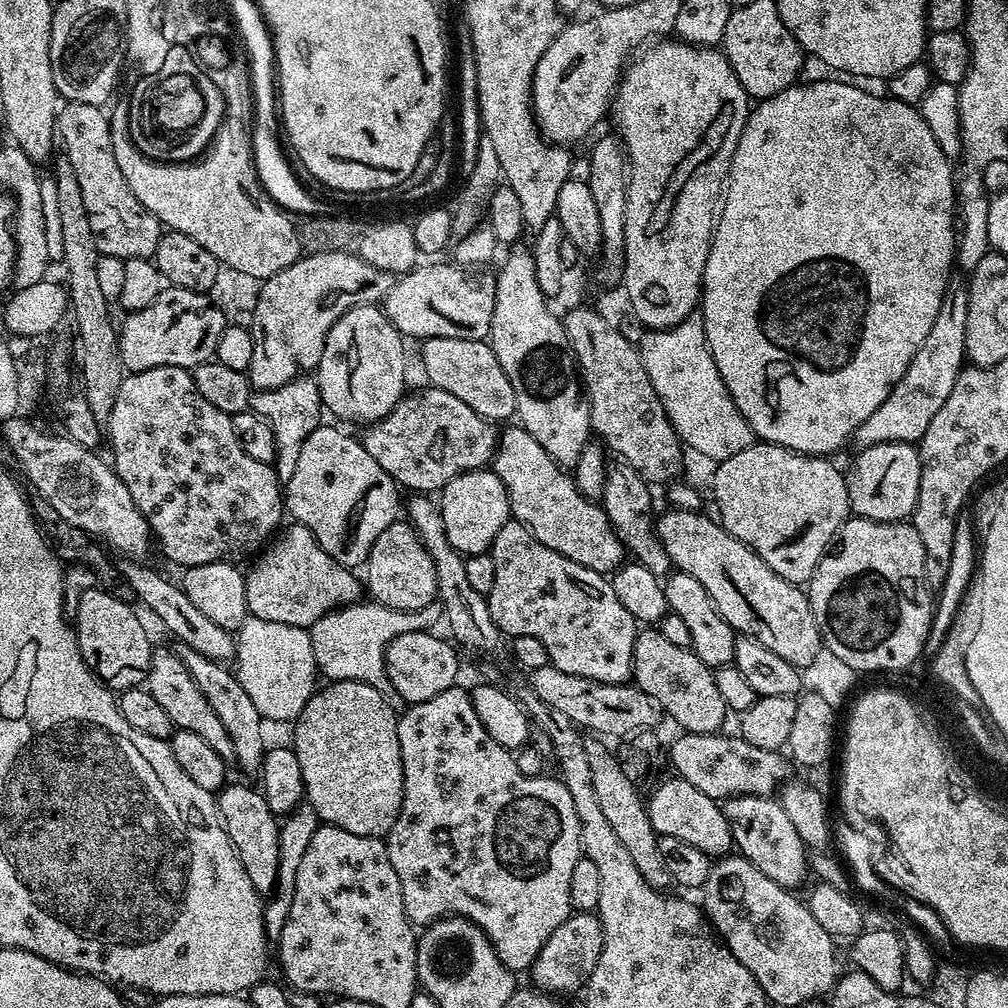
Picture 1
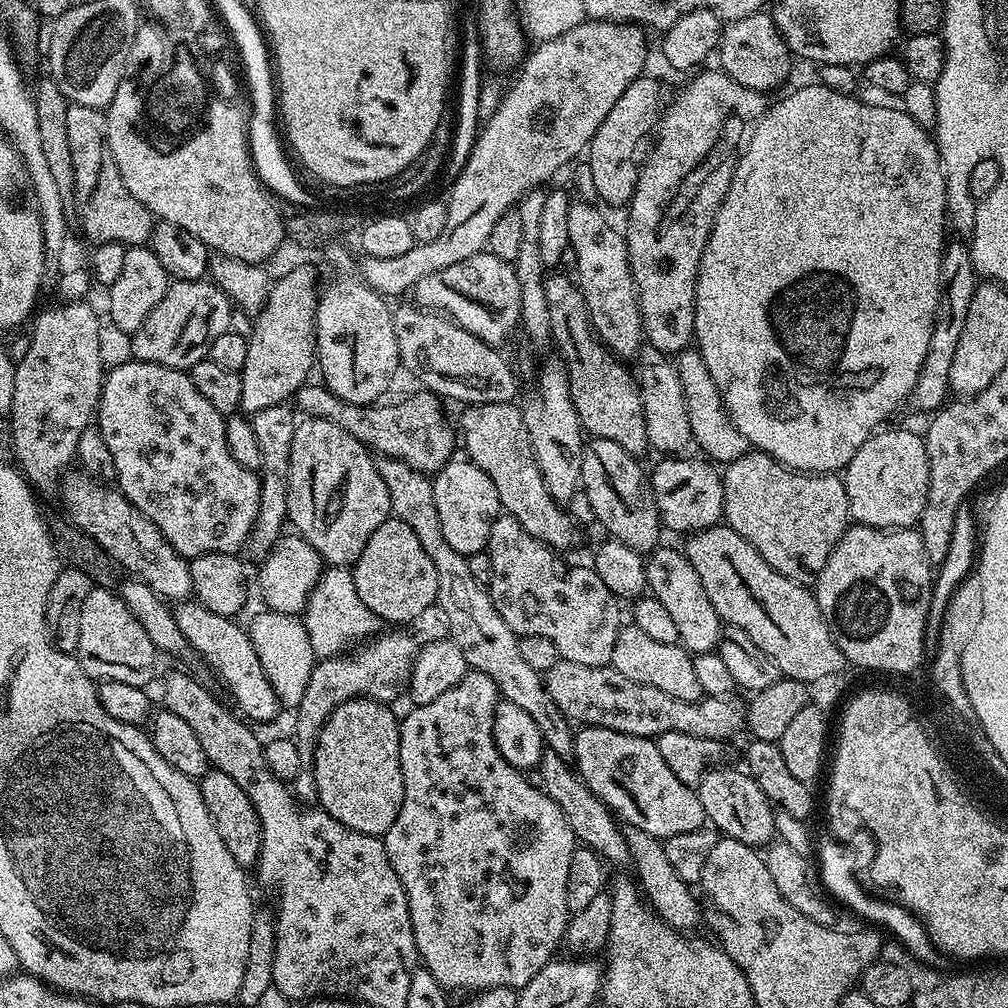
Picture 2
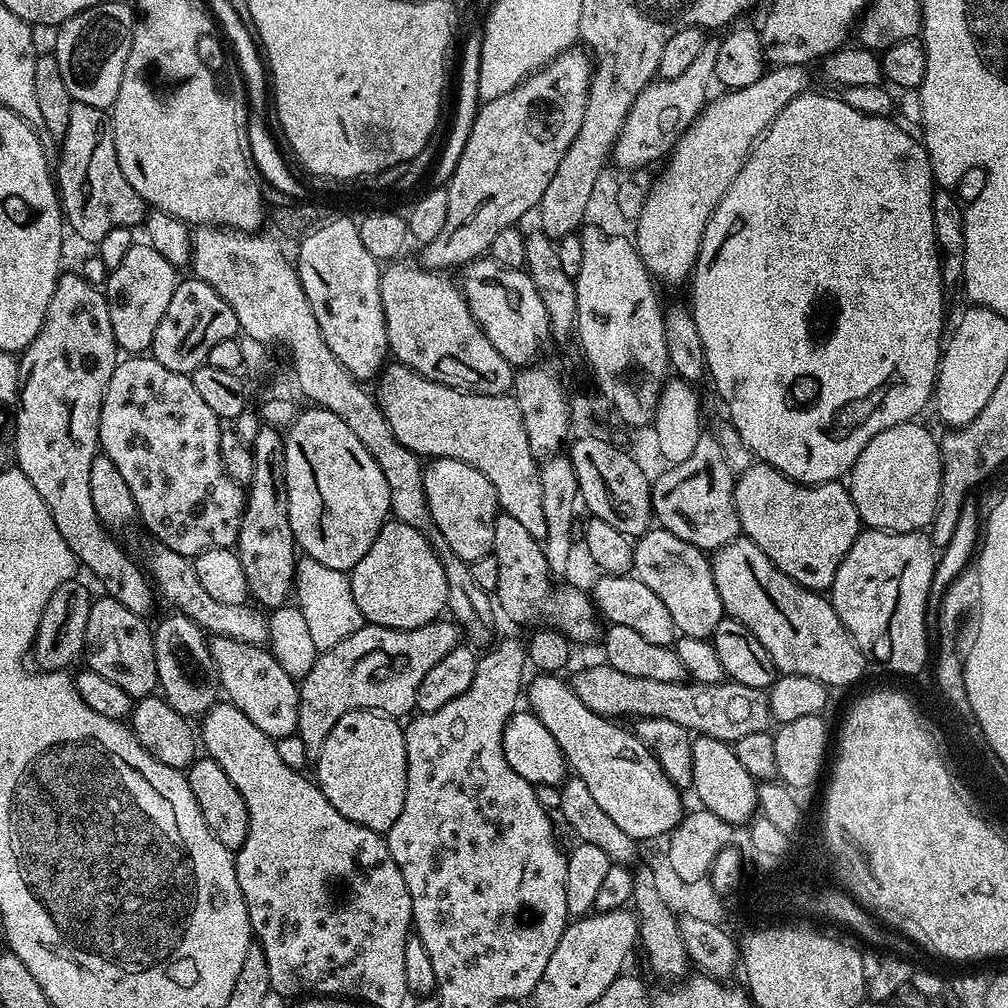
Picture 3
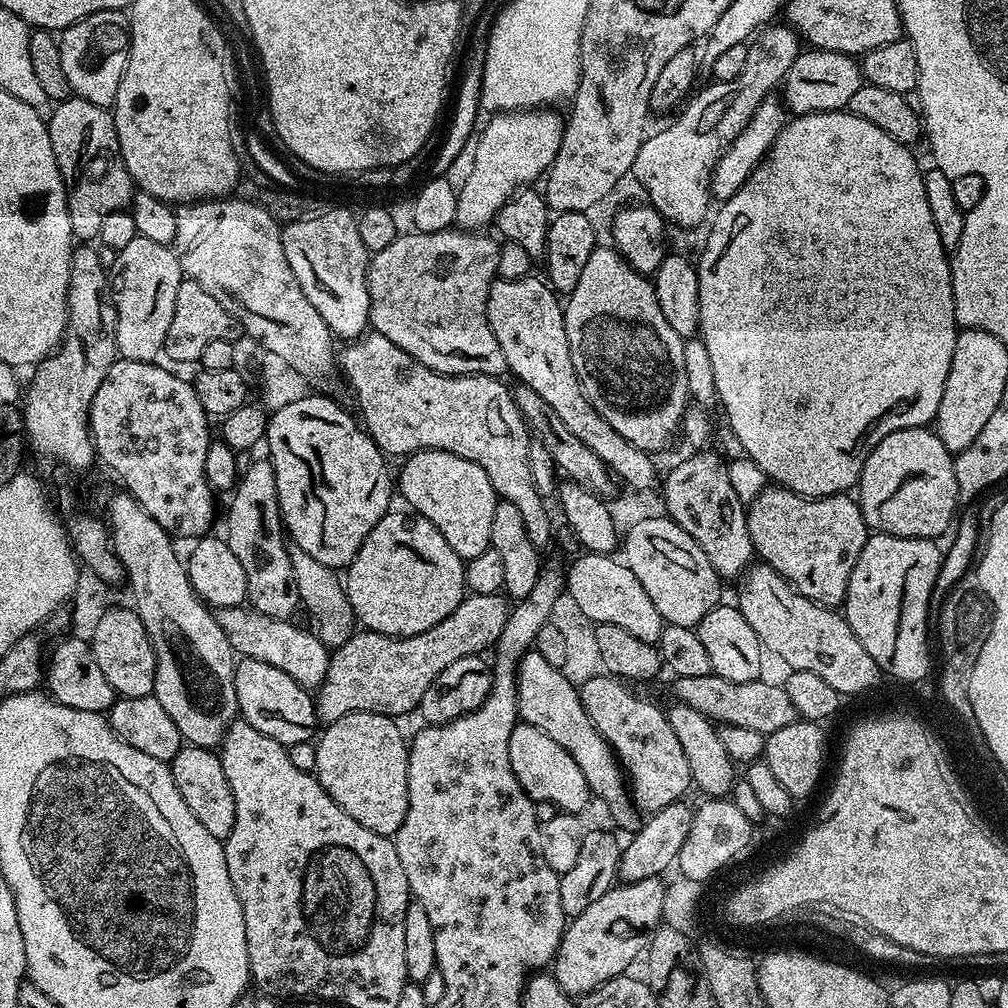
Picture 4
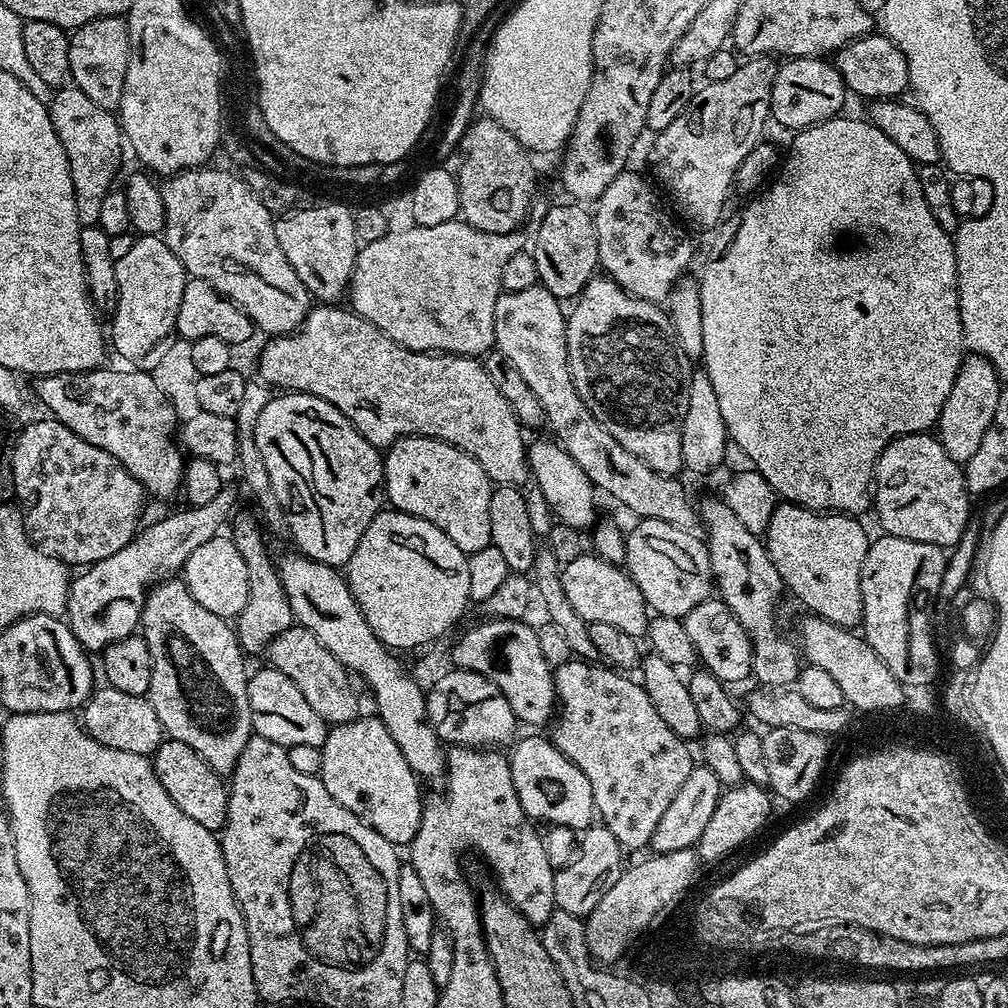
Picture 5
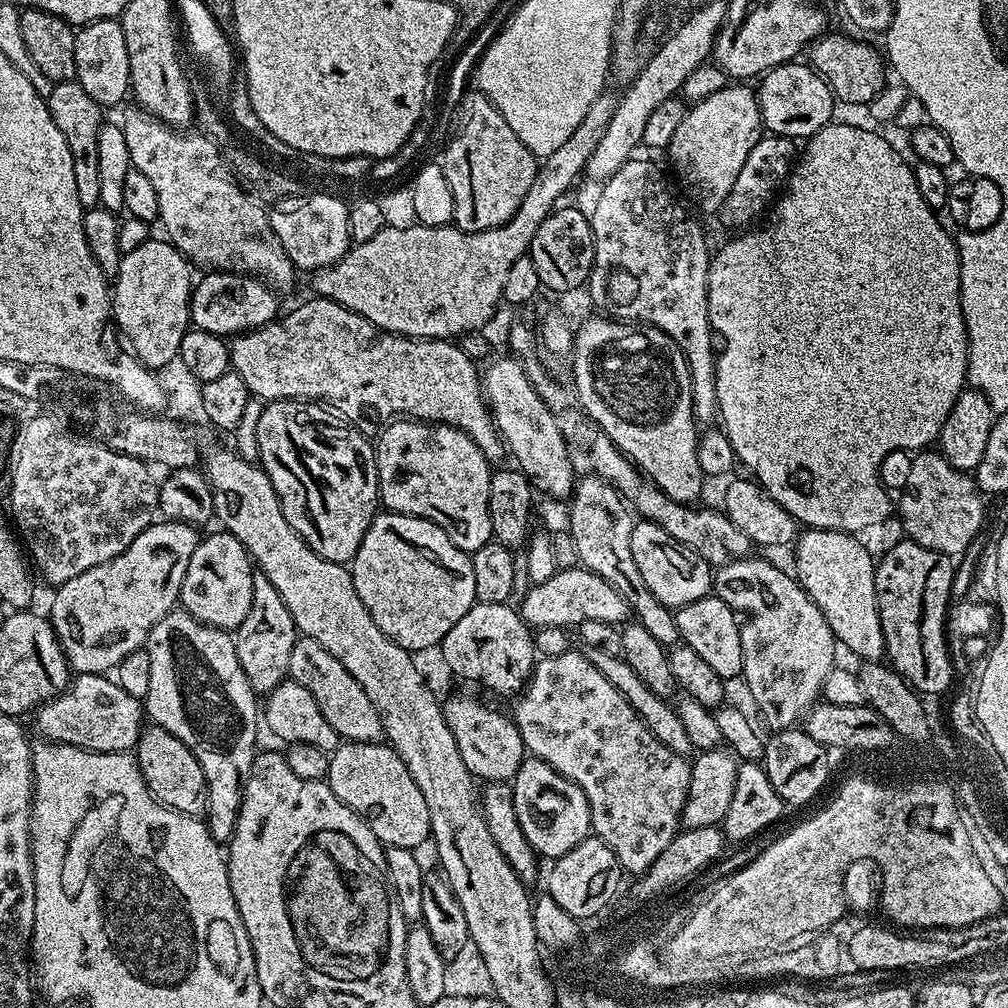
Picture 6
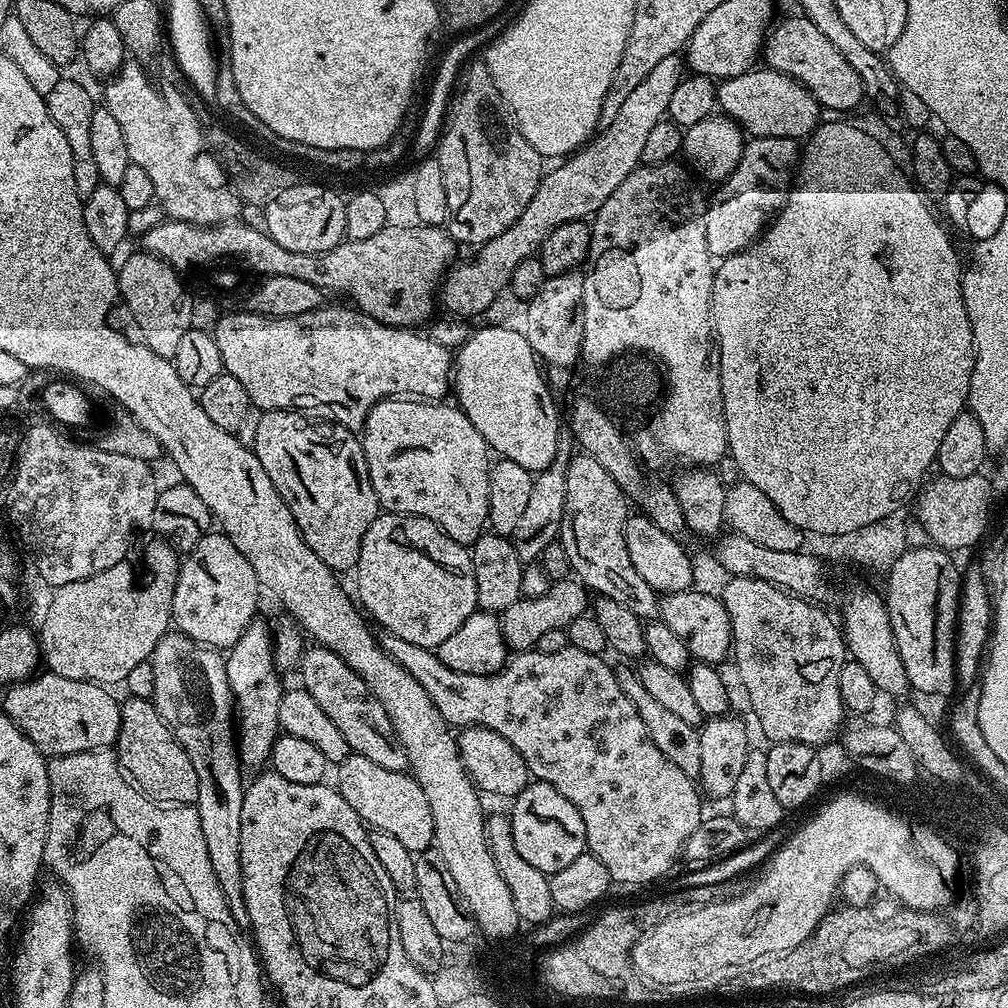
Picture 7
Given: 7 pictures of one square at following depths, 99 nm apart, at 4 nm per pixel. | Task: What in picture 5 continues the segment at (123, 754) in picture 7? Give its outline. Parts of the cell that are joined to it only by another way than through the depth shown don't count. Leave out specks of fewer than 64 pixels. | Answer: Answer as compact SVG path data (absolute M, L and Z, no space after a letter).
M171 738L162 741L150 759L152 769L158 774L162 790L170 794L174 806L178 806L182 814L194 818L198 826L206 826L206 830L219 833L228 817L228 784L225 777L216 773L197 752L190 750L186 742L178 742Z

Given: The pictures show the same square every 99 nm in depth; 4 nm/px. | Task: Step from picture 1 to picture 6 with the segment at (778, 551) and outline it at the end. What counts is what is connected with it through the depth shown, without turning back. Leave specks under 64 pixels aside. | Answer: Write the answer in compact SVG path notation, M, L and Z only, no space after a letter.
M810 528L801 531L794 541L796 548L796 580L804 592L822 610L830 630L841 649L849 648L864 662L885 659L882 622L876 597L876 565L863 539L850 532Z

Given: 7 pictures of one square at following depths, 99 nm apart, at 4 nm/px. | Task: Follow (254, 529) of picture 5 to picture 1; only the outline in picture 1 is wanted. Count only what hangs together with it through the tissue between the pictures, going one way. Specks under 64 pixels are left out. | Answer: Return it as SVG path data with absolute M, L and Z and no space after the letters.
M312 374L296 376L290 382L286 382L277 388L262 388L253 391L250 399L248 399L248 407L253 412L258 413L262 418L266 418L266 422L270 422L270 430L274 430L274 450L276 451L276 477L281 482L287 482L294 475L294 466L298 463L298 454L302 454L302 442L306 442L306 438L310 438L310 434L314 434L314 430L321 427L320 412L322 413L322 405L320 403L320 388L316 385L316 377Z

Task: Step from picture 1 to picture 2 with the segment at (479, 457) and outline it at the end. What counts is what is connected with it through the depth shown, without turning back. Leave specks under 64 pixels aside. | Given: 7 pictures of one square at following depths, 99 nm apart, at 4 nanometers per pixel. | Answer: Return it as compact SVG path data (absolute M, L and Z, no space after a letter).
M309 382L297 390L294 397L294 408L301 417L314 420L334 422L334 426L342 426L346 434L358 438L364 447L376 454L393 456L406 466L425 474L435 474L453 459L455 448L458 448L458 432L448 421L444 413L441 397L434 392L419 390L413 396L400 400L397 404L384 405L384 402L375 404L351 404L323 383Z

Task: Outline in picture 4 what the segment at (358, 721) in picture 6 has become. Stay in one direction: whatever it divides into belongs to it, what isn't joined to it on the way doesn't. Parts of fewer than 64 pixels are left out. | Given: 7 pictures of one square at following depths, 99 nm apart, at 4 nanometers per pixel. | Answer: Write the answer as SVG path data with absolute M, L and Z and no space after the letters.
M251 606L217 608L214 615L218 626L226 634L233 653L258 662L270 662L270 666L278 666L278 670L290 674L294 682L309 690L319 689L326 678L330 649L323 644L315 631L307 632L306 629L292 624L296 622L291 619L270 618L266 614L256 612Z

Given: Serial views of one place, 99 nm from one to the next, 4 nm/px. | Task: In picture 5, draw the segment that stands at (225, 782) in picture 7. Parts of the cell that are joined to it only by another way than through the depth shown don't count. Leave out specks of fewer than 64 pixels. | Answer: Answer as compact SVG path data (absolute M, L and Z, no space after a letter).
M180 578L162 580L149 591L140 622L152 659L147 698L154 706L154 714L158 714L158 722L162 722L165 733L171 739L186 742L186 746L197 752L216 773L225 778L231 777L238 754L242 754L246 742L254 734L248 697L250 672L244 669L246 653L240 647L235 627L225 617L213 614L206 610L206 606L194 602L194 594L190 594Z

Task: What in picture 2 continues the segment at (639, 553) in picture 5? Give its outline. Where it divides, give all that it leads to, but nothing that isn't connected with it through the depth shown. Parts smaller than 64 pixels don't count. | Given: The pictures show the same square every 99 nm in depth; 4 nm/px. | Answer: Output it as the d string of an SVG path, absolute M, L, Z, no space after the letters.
M660 546L647 557L644 569L648 579L647 591L658 598L658 602L662 602L663 608L672 616L682 647L693 654L717 651L722 627L720 615L718 610L714 610L714 602L710 602L702 586L702 578L698 578L698 570L690 566L683 551L679 547Z

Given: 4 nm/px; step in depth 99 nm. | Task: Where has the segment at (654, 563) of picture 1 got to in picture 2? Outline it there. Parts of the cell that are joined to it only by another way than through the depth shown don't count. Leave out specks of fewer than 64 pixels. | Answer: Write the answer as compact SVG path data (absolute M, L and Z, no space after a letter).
M592 438L584 445L580 483L586 490L597 523L603 525L613 539L622 541L635 552L650 554L659 547L660 536L664 532L652 481L646 468L644 472L640 463L637 457L622 450L618 442L610 442L606 438Z

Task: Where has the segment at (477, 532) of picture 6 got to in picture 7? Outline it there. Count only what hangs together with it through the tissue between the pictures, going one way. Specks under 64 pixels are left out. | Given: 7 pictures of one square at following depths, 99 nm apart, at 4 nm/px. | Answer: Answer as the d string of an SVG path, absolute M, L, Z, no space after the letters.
M419 398L379 400L369 410L362 429L364 457L374 494L383 511L421 516L437 524L447 536L458 543L471 546L488 524L490 449L482 434L474 430L474 422L470 422L470 418L466 418L459 407L449 404Z

